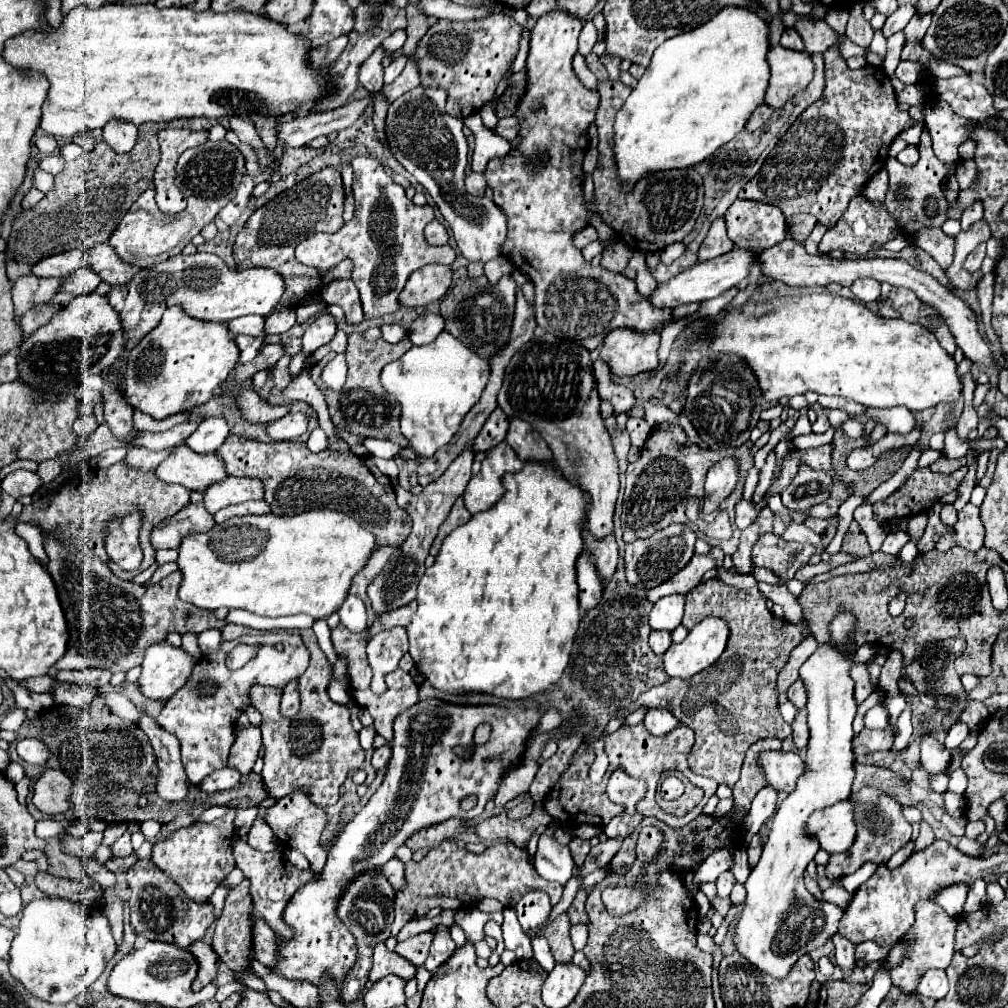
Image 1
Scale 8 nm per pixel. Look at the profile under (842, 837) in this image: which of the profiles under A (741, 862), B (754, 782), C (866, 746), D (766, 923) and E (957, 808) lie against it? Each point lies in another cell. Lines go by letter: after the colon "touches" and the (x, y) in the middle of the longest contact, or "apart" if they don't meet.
A: apart
B: apart
C: apart
D: touches (820, 810)
E: apart

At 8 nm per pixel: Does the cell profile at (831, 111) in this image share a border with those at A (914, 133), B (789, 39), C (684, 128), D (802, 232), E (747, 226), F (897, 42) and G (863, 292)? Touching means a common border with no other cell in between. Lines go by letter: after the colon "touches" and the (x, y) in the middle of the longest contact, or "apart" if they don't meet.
A: touches (905, 129)
B: apart
C: apart
D: touches (804, 213)
E: touches (766, 203)
F: touches (886, 71)
G: apart

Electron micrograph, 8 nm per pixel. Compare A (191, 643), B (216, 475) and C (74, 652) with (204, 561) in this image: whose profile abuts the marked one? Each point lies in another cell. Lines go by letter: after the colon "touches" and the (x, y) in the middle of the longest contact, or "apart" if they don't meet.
A: apart
B: apart
C: touches (186, 600)

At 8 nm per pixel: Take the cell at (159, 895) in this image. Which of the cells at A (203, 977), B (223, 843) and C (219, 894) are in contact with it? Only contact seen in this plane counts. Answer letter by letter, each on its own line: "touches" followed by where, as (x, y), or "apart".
A: touches (196, 940)
B: touches (178, 886)
C: touches (213, 908)

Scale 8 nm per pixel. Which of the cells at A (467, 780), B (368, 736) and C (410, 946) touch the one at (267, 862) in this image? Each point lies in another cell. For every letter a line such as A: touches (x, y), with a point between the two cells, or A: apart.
A: touches (285, 909)
B: apart
C: apart

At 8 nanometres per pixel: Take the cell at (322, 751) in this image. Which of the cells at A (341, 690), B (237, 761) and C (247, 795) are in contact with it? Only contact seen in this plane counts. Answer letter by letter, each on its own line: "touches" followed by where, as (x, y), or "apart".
A: touches (329, 695)
B: touches (261, 737)
C: touches (265, 785)

